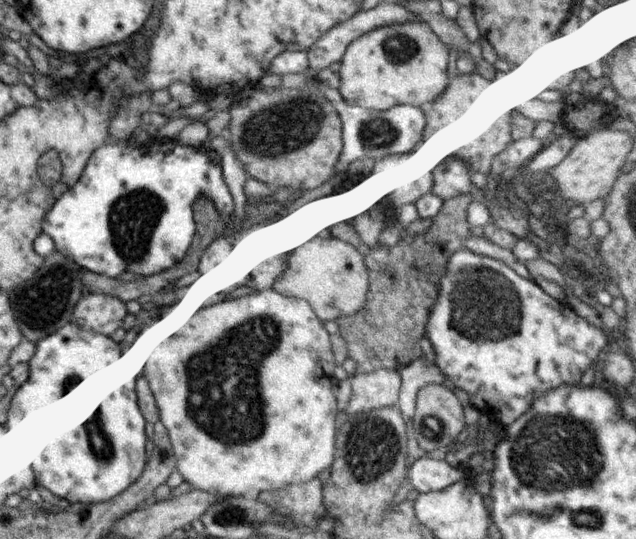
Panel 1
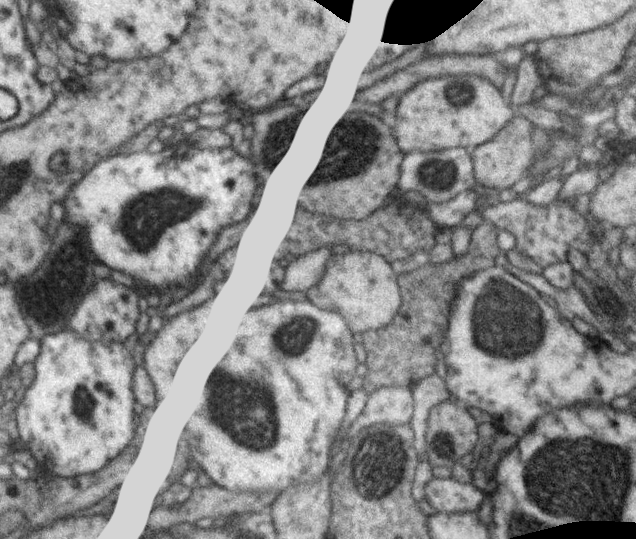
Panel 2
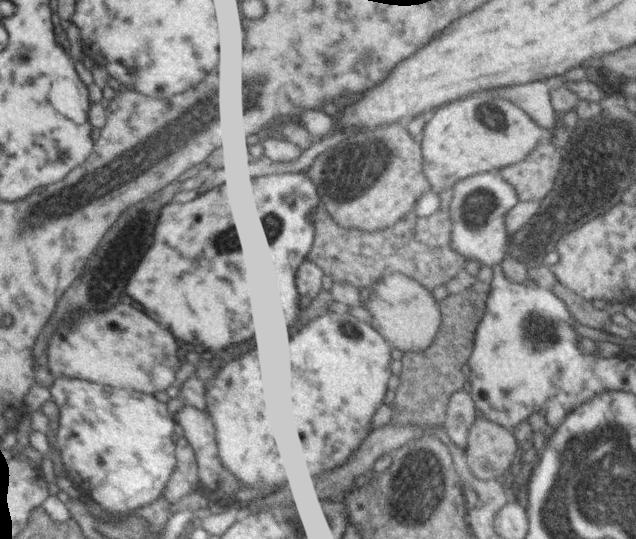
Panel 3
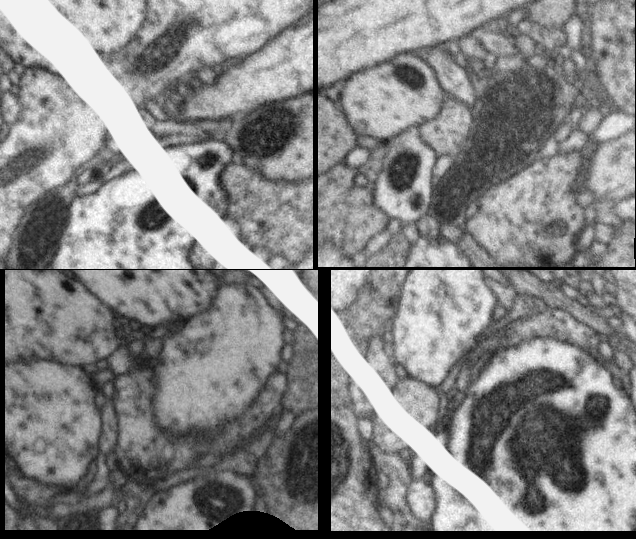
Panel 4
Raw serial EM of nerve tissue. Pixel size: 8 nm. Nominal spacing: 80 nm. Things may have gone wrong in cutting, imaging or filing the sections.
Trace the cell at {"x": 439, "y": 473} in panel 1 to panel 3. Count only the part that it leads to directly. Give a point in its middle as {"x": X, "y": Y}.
{"x": 512, "y": 523}

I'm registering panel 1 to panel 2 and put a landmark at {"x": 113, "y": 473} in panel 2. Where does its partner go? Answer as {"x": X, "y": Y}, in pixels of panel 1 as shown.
{"x": 131, "y": 495}

